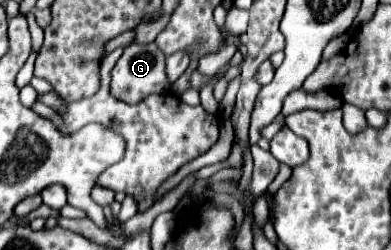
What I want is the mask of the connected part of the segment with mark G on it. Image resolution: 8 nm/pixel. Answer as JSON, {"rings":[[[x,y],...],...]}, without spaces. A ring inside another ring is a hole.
{"rings":[[[146,43],[146,45],[128,45],[124,47],[122,57],[118,59],[118,63],[112,69],[112,83],[110,83],[110,93],[116,99],[122,99],[124,103],[140,103],[142,99],[146,99],[148,95],[154,93],[164,93],[170,89],[170,83],[166,81],[166,55],[154,45],[154,43]]]}

